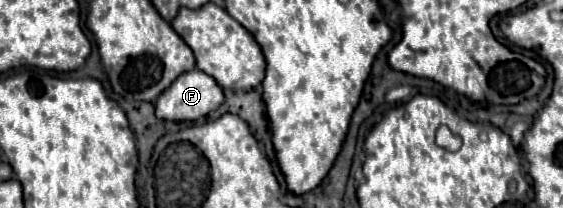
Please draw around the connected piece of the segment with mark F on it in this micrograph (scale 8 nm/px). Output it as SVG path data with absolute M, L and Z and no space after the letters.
M201 69L179 75L155 101L155 115L167 121L195 121L223 103L223 89Z

